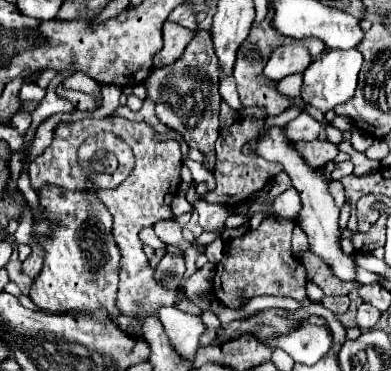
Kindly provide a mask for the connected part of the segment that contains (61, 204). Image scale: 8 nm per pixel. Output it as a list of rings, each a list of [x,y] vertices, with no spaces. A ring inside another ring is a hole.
[[[48,185],[48,189],[44,187],[40,191],[40,215],[48,219],[52,237],[38,239],[46,251],[46,259],[40,275],[34,279],[30,299],[38,309],[52,315],[94,313],[104,309],[116,323],[120,315],[116,309],[120,253],[112,237],[112,217],[108,209],[94,193],[64,191]]]

